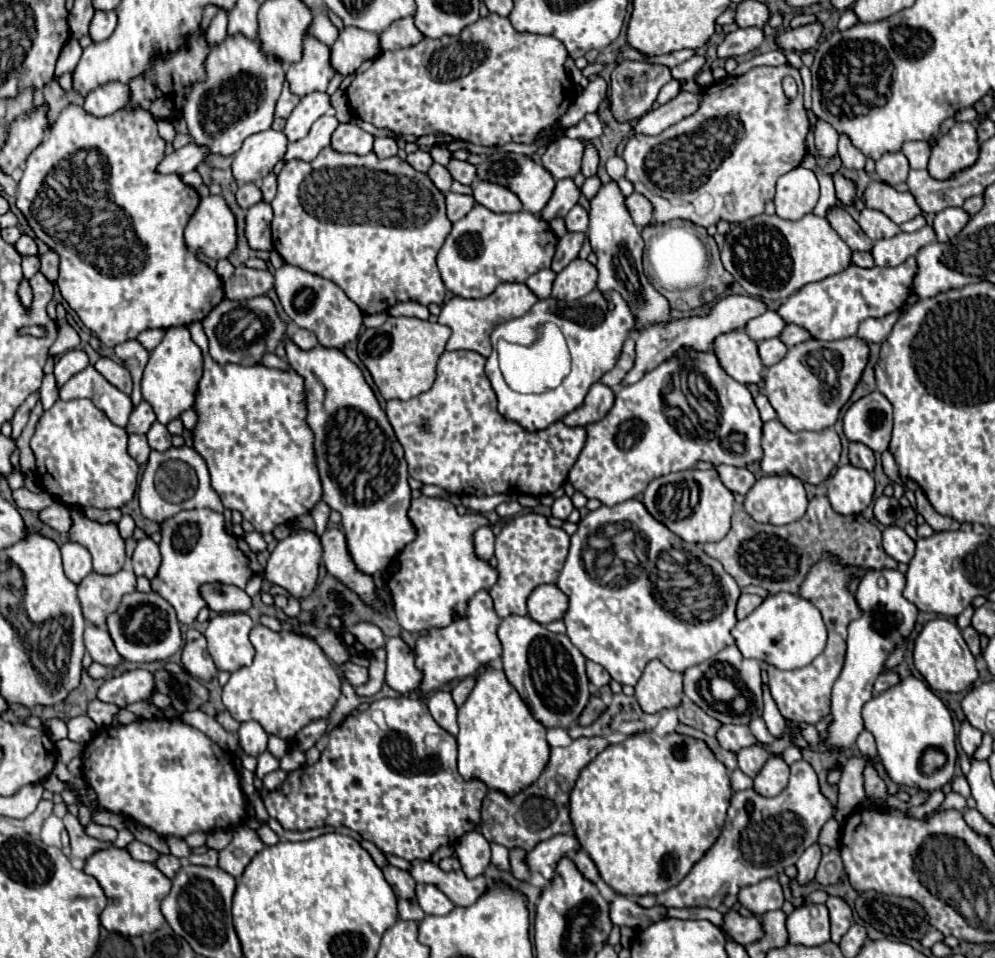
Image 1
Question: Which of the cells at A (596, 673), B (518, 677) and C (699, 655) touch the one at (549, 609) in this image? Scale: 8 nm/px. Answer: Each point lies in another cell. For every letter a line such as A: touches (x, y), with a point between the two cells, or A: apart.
A: apart
B: touches (535, 620)
C: touches (565, 595)

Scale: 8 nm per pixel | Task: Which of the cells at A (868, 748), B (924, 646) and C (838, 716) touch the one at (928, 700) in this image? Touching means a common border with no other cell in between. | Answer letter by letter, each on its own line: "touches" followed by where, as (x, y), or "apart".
A: touches (874, 740)
B: touches (930, 687)
C: touches (861, 712)

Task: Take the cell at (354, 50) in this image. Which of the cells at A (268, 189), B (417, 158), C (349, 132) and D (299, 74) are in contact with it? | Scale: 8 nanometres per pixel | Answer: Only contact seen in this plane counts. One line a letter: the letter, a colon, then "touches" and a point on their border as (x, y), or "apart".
A: apart
B: apart
C: apart
D: touches (329, 61)

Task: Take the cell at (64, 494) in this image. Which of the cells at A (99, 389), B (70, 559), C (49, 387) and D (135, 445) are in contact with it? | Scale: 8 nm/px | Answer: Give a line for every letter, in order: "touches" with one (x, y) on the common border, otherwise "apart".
A: touches (96, 406)
B: apart
C: touches (52, 405)
D: touches (129, 452)

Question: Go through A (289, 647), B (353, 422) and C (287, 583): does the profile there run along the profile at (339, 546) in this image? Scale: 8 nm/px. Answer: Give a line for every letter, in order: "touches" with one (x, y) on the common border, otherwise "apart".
A: apart
B: touches (349, 555)
C: touches (321, 551)

